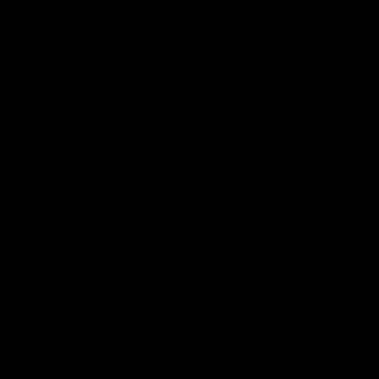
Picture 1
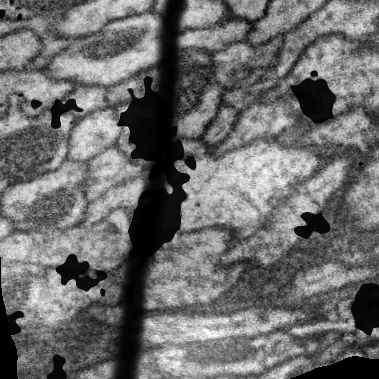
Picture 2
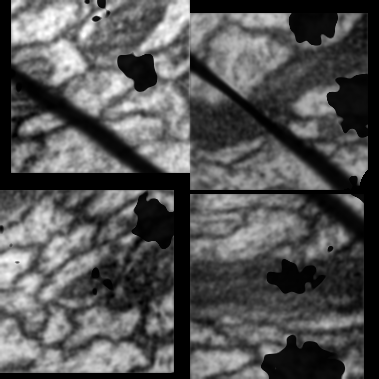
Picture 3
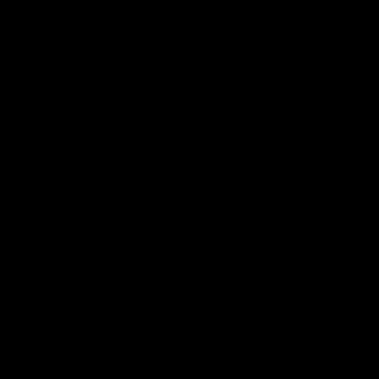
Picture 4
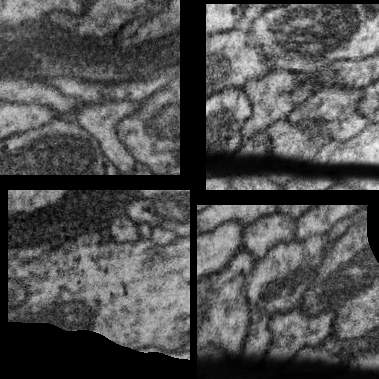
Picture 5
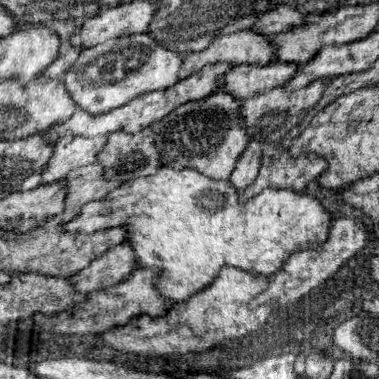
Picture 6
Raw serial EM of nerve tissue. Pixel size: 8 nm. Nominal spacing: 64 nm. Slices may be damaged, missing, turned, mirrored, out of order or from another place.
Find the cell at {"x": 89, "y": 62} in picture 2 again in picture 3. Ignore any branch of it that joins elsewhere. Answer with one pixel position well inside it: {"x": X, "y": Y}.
{"x": 116, "y": 35}

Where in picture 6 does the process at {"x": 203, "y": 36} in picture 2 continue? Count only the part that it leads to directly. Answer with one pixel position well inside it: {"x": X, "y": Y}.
{"x": 244, "y": 81}

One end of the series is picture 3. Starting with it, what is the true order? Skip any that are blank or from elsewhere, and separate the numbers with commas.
3, 5, 6, 2

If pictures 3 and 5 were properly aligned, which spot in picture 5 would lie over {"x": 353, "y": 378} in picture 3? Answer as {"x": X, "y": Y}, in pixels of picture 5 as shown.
{"x": 149, "y": 133}

